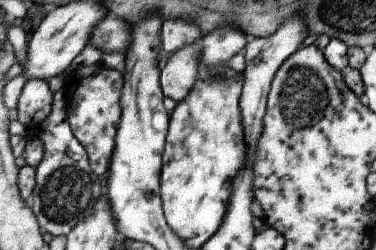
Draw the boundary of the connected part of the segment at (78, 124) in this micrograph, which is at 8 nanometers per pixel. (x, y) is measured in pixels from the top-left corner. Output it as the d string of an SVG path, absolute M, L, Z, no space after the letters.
M100 63L71 70L62 88L67 102L67 120L79 144L85 148L91 172L104 179L115 150L115 135L121 122L121 90L124 73Z

